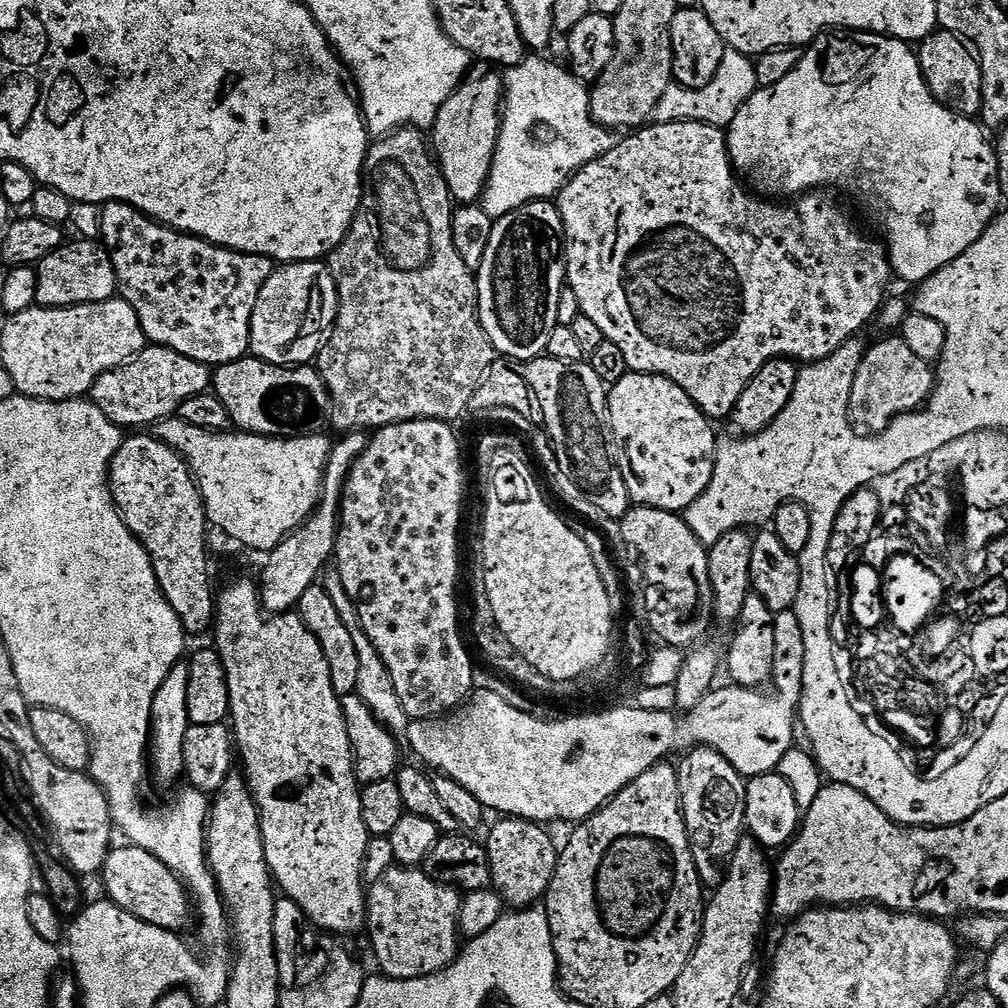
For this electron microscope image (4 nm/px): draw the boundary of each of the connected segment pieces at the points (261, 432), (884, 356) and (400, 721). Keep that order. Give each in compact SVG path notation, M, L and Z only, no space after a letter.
M255 358L235 360L212 372L210 388L226 406L233 425L255 436L318 436L330 424L332 399L319 371L312 366L267 364Z
M892 334L880 339L884 340L869 347L860 358L848 407L853 425L872 434L885 432L894 418L923 408L936 386L933 365L922 362L901 336Z
M329 571L323 577L322 587L326 590L326 594L330 594L330 602L334 602L334 607L337 608L338 615L342 617L342 622L346 622L346 630L354 642L354 647L358 650L358 686L355 695L360 696L362 702L366 702L366 706L370 706L374 718L378 718L378 722L382 722L382 726L386 726L386 730L390 730L392 737L401 746L407 745L408 725L410 723L408 715L406 710L402 710L398 690L394 690L394 682L390 678L387 666L382 662L378 650L374 650L374 642L370 642L370 638L366 638L366 630L362 630L362 622L358 618L356 604L350 598L350 594L346 594L346 586L342 586L339 571Z

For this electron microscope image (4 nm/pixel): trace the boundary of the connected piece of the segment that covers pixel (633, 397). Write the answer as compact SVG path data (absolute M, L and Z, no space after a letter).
M629 371L617 384L611 385L608 393L608 422L610 436L620 443L624 457L618 463L622 478L626 482L629 501L645 508L657 508L677 514L687 513L704 491L714 474L718 435L713 421L688 397L686 390L678 386L667 376L649 376L646 372Z

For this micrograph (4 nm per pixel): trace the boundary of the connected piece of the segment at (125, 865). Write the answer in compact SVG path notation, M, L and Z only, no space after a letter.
M135 846L123 847L113 847L104 863L102 879L108 891L107 899L134 914L134 918L142 918L142 922L168 932L183 933L183 928L194 920L194 904L184 883L154 854Z

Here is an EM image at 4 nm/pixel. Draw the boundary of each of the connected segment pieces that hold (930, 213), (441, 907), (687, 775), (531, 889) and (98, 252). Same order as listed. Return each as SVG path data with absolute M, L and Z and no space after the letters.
M825 30L803 49L798 66L769 88L757 87L756 93L750 97L734 114L734 122L726 129L728 138L728 154L732 158L732 167L753 184L757 193L768 198L784 198L780 196L799 197L817 190L832 190L835 184L848 184L851 180L860 180L860 204L868 211L868 216L880 227L879 235L888 249L888 260L892 271L908 284L923 285L938 270L942 270L954 258L958 258L992 225L1001 211L1000 183L998 182L998 162L993 141L988 141L985 129L975 119L959 116L946 105L938 103L928 88L920 69L920 57L912 52L907 43L894 40L879 32L858 32L855 30Z
M392 866L389 872L380 876L376 885L366 892L368 915L366 936L372 939L372 952L381 973L390 980L413 980L442 972L456 959L462 947L460 931L460 906L462 896L459 891L445 884L434 882L420 868Z
M697 746L681 760L684 761L678 764L680 801L694 866L700 875L701 885L715 890L728 875L728 864L746 832L746 780L738 770L734 770L734 766L730 766L730 762L726 762L726 758L722 758L722 754L712 748Z
M500 818L496 825L492 828L492 833L489 834L488 840L486 839L486 847L488 850L488 861L490 862L490 870L492 871L492 888L496 893L499 894L501 900L504 901L505 905L512 910L523 910L525 908L531 908L533 906L539 905L541 901L545 899L548 887L552 881L552 875L556 869L556 857L558 855L557 845L552 845L552 840L543 832L541 825L539 823L533 822L531 820L522 820L519 818Z
M76 238L76 241L65 243L58 250L54 250L45 260L40 261L36 268L38 290L36 291L36 304L42 308L69 308L79 304L97 304L113 299L117 295L116 271L114 262L110 258L107 248L99 239Z

